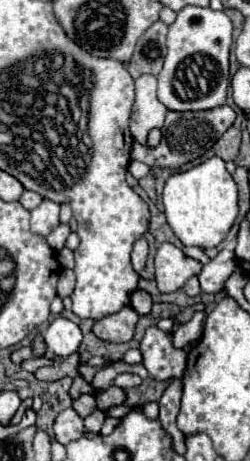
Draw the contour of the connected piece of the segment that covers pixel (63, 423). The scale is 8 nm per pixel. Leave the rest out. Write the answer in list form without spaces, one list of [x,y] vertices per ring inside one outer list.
[[[69,407],[57,415],[53,429],[55,429],[57,441],[67,445],[69,441],[83,437],[83,419]]]

